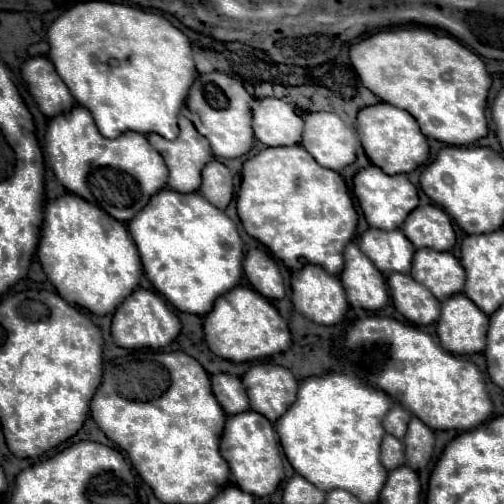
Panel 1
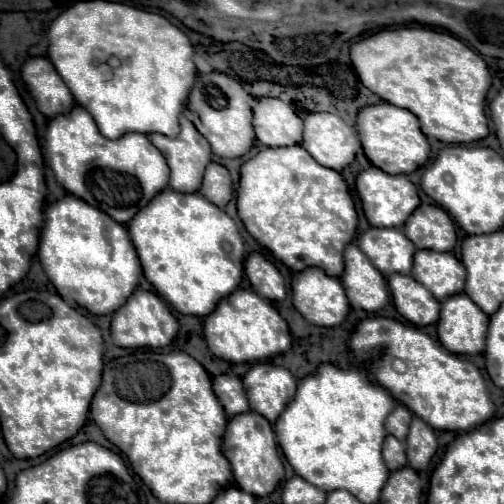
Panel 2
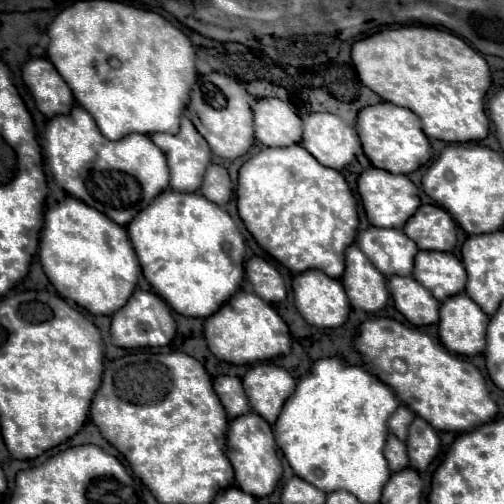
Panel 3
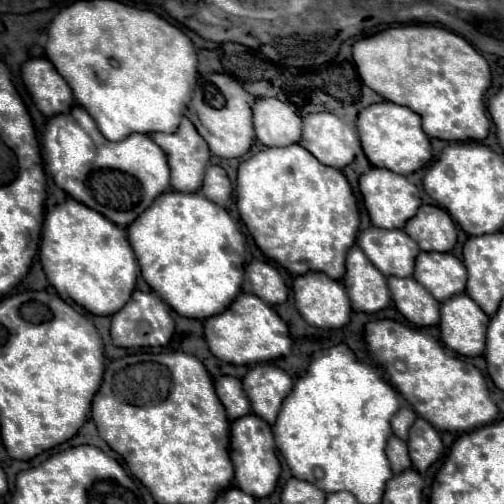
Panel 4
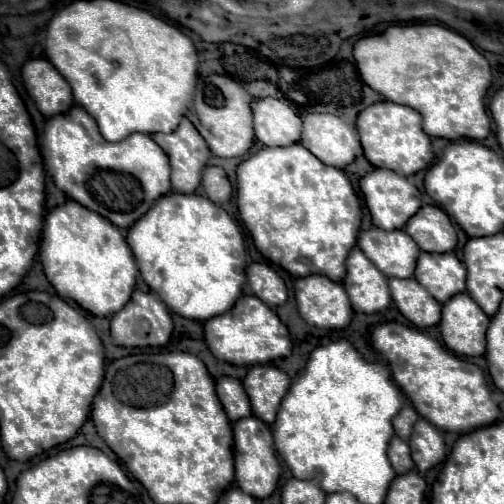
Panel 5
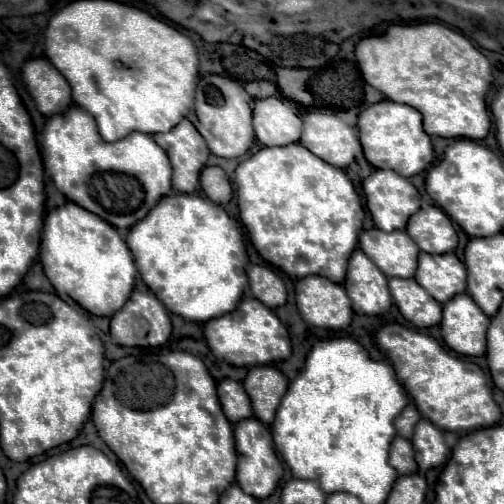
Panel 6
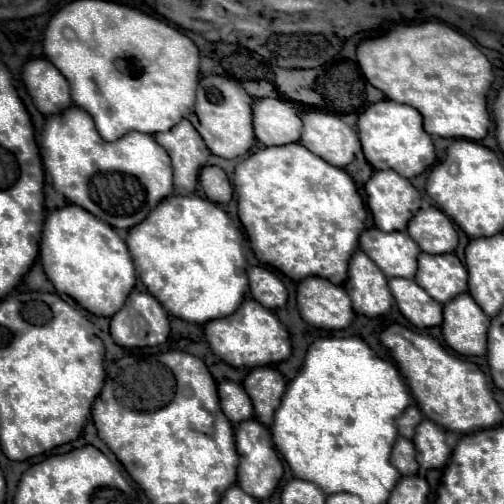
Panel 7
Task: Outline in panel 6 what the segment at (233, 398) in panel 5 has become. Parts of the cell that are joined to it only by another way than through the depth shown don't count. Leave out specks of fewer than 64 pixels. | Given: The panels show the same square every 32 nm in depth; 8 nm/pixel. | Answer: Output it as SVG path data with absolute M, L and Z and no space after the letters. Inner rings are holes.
M224 378L218 382L218 398L224 408L224 414L232 424L250 418L252 416L252 404L248 400L248 394L244 392L244 386L236 380Z

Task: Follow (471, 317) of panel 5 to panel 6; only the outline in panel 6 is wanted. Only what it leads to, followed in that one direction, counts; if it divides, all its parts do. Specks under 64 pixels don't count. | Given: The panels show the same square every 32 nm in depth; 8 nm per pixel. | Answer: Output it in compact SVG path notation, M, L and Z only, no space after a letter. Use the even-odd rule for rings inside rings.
M464 292L442 306L442 338L458 354L482 356L486 352L486 330L490 318Z

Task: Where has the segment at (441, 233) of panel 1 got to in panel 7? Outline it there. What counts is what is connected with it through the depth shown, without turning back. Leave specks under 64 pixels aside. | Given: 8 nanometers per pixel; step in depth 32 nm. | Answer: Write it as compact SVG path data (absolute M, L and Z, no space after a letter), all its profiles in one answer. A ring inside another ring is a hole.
M424 206L420 208L420 212L414 214L408 224L408 234L428 254L454 252L458 246L454 224L442 210L434 206Z

